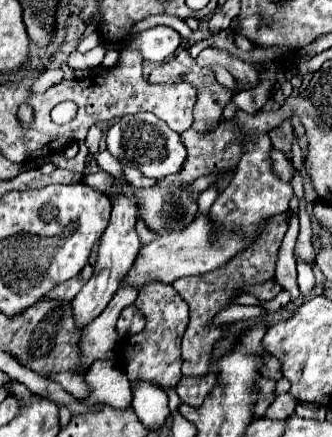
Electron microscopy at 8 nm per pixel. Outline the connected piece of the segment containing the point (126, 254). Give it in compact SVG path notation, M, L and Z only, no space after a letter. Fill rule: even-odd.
M117 197L113 201L113 213L111 213L111 221L109 227L105 229L103 237L101 237L101 245L97 249L97 263L95 263L95 273L93 277L83 285L83 289L77 293L77 297L73 299L73 307L75 307L75 319L79 319L79 323L89 325L97 315L101 315L101 311L107 307L107 303L111 301L113 293L119 289L119 281L127 275L127 271L131 269L131 263L135 261L141 241L137 237L135 231L135 223L137 223L137 207L133 207L133 203L125 197Z

